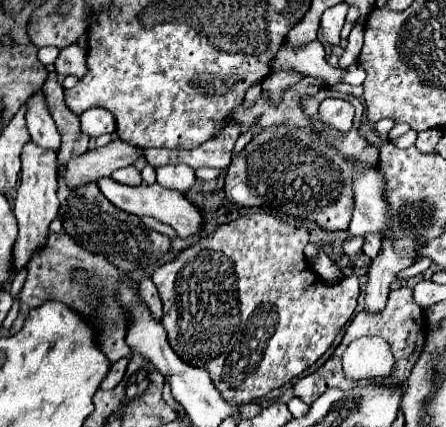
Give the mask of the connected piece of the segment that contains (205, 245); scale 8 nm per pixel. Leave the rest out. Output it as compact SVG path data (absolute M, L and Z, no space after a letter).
M256 213L256 215L244 215L238 217L232 223L224 223L218 225L214 229L214 233L208 233L204 237L200 237L196 243L192 243L190 247L182 249L170 263L158 267L152 275L154 285L158 287L162 305L164 305L164 317L162 317L162 325L168 333L168 341L174 349L174 353L188 365L194 367L202 367L210 373L212 383L216 385L216 389L220 391L220 395L224 399L228 399L230 403L250 403L258 397L264 397L266 393L282 387L284 383L292 381L294 377L298 377L304 369L308 369L312 363L316 363L332 345L332 341L336 339L336 335L340 333L340 329L344 327L344 323L352 317L354 309L356 309L356 299L360 295L358 291L358 277L356 275L348 275L344 277L338 285L328 287L318 273L314 273L314 269L308 265L308 261L304 259L304 247L308 243L308 231L304 227L292 227L268 213Z

